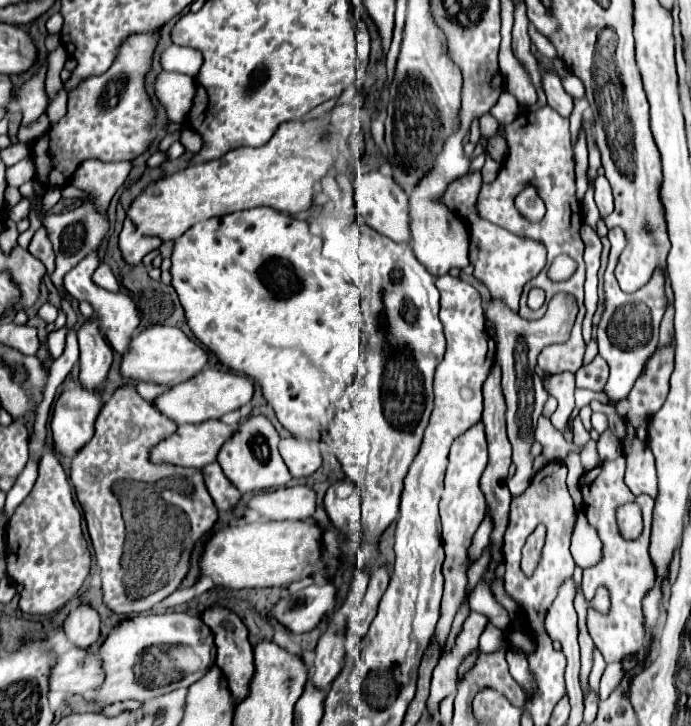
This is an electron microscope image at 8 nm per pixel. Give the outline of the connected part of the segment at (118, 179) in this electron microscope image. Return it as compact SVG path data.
M86 160L74 174L72 184L84 192L88 192L98 208L98 212L108 210L108 204L116 190L126 182L132 170L132 162L100 162Z

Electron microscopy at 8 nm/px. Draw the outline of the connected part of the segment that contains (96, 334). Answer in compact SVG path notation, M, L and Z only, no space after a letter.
M96 318L86 322L78 330L78 344L80 344L80 386L90 392L98 392L112 364L112 348L102 338Z

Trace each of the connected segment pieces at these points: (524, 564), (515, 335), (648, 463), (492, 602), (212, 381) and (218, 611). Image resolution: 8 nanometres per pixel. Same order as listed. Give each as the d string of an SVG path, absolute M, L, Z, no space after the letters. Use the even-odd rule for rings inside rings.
M540 526L538 530L534 530L534 532L528 536L528 540L526 540L524 548L522 548L520 568L522 568L522 572L524 572L526 576L530 576L530 574L534 572L536 564L540 562L542 546L544 546L544 536L546 536L546 530L544 530L544 526Z
M558 292L548 302L548 310L538 320L524 320L514 310L510 310L502 300L490 300L486 304L486 320L496 328L496 362L502 368L502 394L506 398L506 424L508 424L508 440L512 444L512 462L516 464L516 474L508 480L508 488L512 496L522 494L532 476L532 460L530 460L530 446L534 442L536 422L542 412L542 404L548 398L548 392L542 386L540 376L536 374L536 356L548 344L566 342L570 338L570 330L574 326L578 304L576 298L564 292Z
M670 342L668 346L658 348L648 360L646 366L642 370L642 374L638 376L638 382L634 382L634 388L630 390L626 400L620 400L614 404L618 416L624 420L626 424L626 438L624 438L624 456L626 456L626 476L624 482L628 484L628 488L632 490L632 494L648 494L652 498L658 496L658 480L656 480L656 464L654 464L654 456L648 448L648 422L650 418L662 408L666 396L668 396L668 378L674 370L674 342Z
M478 582L474 592L468 596L468 604L470 604L470 610L474 612L482 612L486 614L494 626L506 630L510 618L508 618L508 612L496 602L494 594L490 592L490 586L486 582Z
M206 368L198 372L194 378L180 382L172 388L168 388L164 394L152 400L154 408L166 418L170 418L176 424L200 424L206 420L222 418L226 412L238 410L240 406L248 404L254 394L254 382L248 376L232 374L230 370L220 370L220 368Z
M208 608L202 614L202 620L206 622L206 626L214 632L214 636L218 636L218 656L216 656L216 664L222 668L226 680L228 680L228 688L232 692L234 702L242 702L248 696L248 688L250 688L250 680L254 676L254 656L252 656L252 646L248 642L248 630L242 624L242 620L226 610L226 608Z

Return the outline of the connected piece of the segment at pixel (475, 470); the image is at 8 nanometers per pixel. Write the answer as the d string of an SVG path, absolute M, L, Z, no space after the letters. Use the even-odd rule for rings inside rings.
M478 422L474 428L470 428L466 434L454 440L452 450L450 450L450 464L446 470L444 478L444 492L440 498L440 516L442 516L442 542L446 550L446 560L444 560L444 598L442 598L442 614L438 620L436 628L436 640L442 646L448 632L450 624L454 620L454 614L462 600L466 598L466 570L470 566L466 548L470 546L472 534L478 530L482 518L486 516L486 500L480 490L480 476L488 464L488 446L486 446L486 436L484 436L484 424Z

